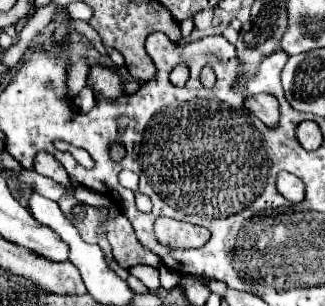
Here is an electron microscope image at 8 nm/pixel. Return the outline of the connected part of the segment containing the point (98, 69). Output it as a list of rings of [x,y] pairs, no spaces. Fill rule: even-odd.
[[[91,64],[89,66],[85,86],[93,90],[95,100],[103,100],[103,98],[115,100],[115,98],[125,94],[123,88],[121,88],[121,78],[113,70],[103,66],[103,64]]]

